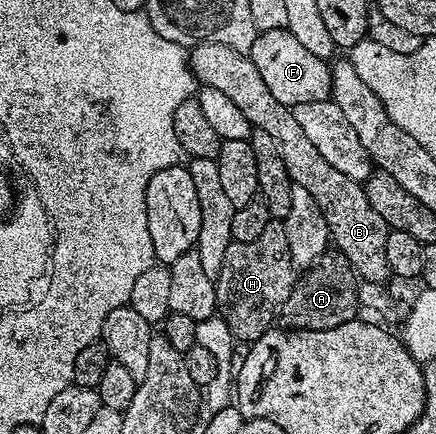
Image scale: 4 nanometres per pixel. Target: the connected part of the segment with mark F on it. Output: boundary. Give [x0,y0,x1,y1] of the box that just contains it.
[250,30,331,107]

